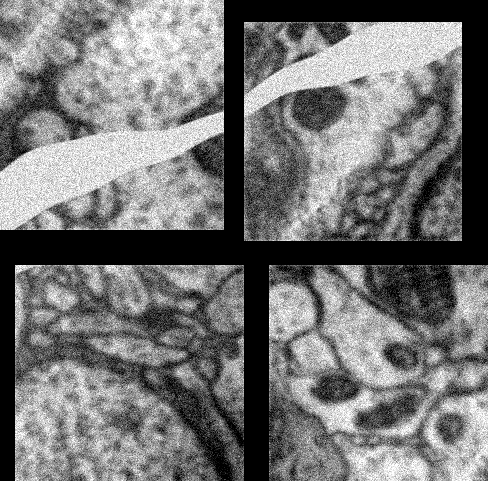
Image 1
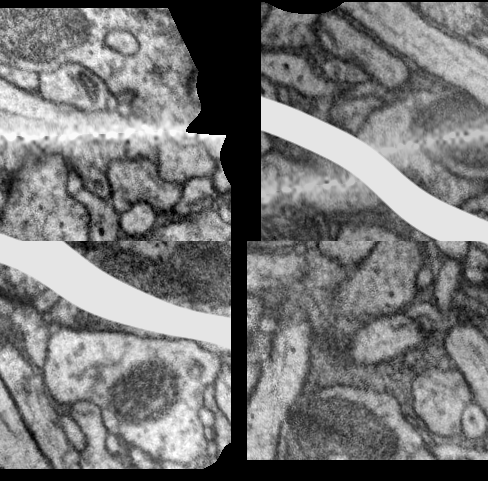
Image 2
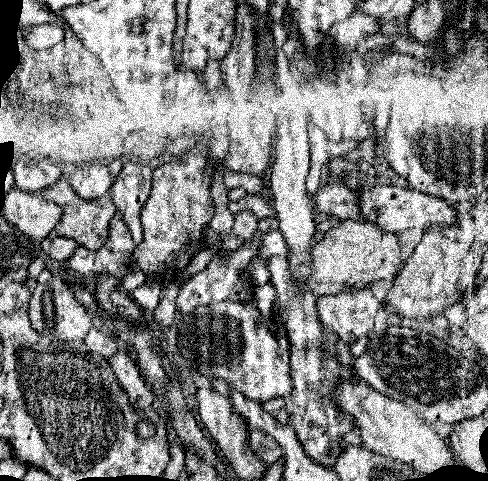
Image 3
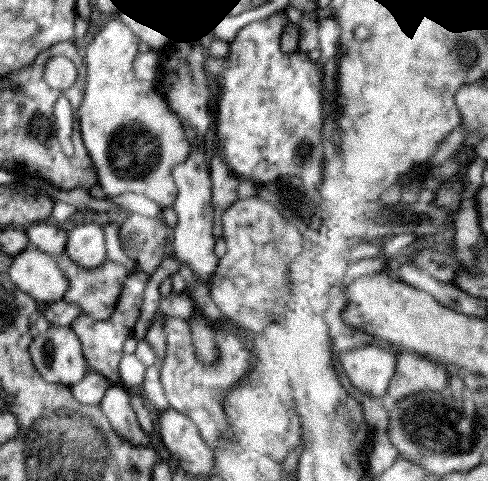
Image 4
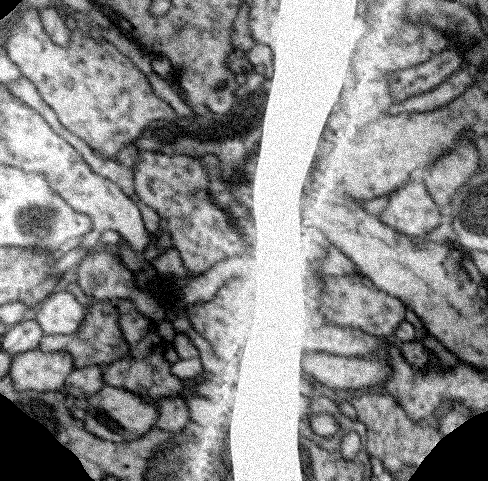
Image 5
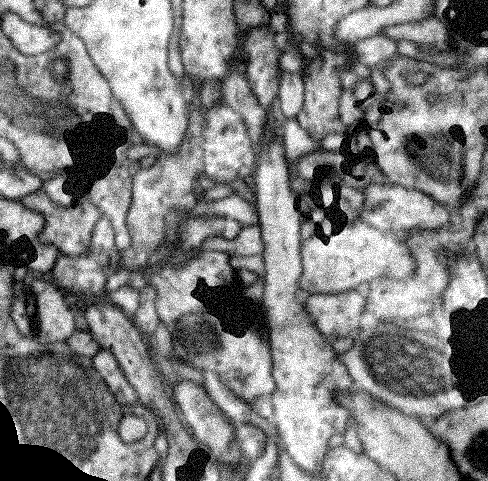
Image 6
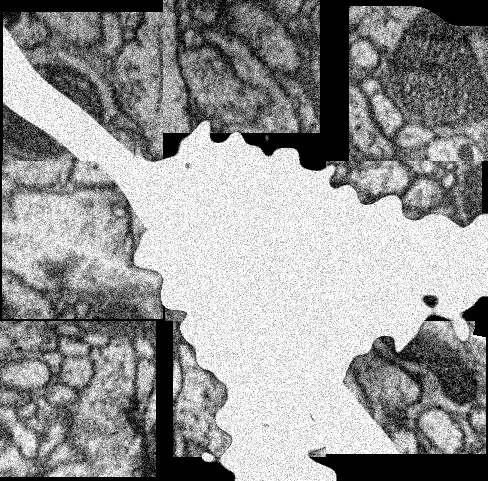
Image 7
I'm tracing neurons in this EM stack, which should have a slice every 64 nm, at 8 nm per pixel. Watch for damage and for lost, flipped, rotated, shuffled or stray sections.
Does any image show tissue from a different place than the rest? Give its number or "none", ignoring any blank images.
1

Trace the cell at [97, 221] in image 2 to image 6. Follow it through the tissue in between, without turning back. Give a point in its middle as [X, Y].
[112, 189]

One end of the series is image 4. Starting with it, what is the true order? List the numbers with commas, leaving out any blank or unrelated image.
4, 5, 7, 6, 3, 2

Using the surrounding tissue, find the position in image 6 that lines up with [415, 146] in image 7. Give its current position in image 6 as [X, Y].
[82, 329]

